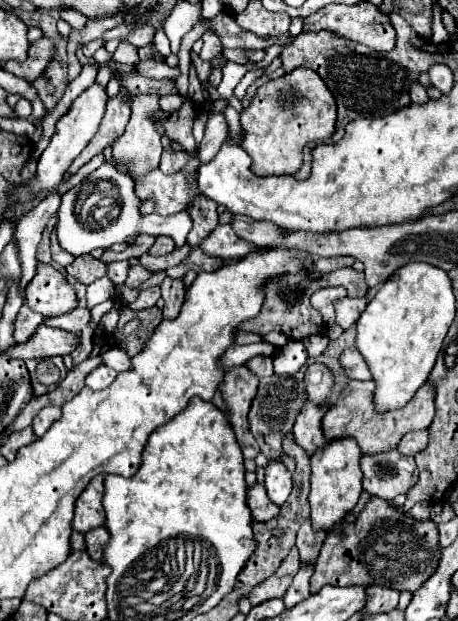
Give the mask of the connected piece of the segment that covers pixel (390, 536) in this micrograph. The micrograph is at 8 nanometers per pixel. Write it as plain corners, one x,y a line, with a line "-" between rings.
372,497
356,523
340,523
326,535
314,573
310,577
310,593
318,593
324,585
394,585
398,591
416,591
438,565
438,529
432,521
414,521
408,513
392,507
388,501

